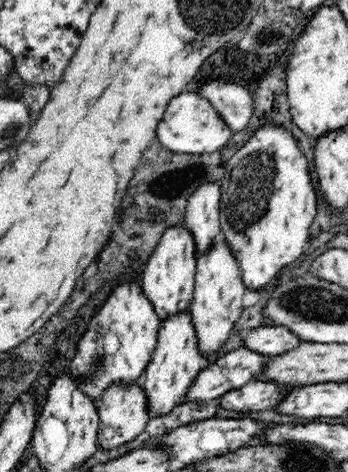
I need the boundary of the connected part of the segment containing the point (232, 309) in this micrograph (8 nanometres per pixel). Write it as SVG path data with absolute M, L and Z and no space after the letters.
M225 240L218 241L205 254L196 258L194 292L188 312L198 339L198 350L205 358L217 353L233 334L234 325L244 310L241 300L245 290L239 263Z

